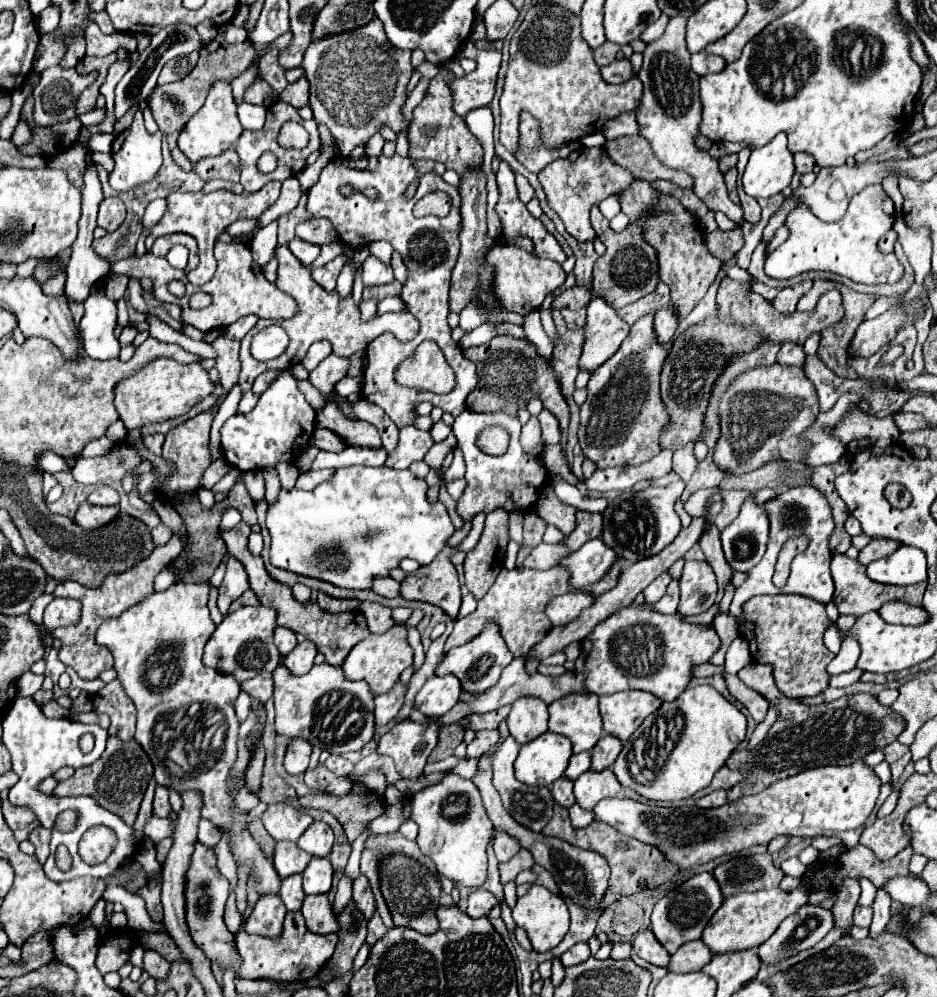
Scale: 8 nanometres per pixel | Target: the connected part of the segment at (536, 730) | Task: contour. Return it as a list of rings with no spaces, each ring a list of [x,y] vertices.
[[[519,697],[511,707],[507,725],[517,743],[529,743],[547,731],[547,705],[537,697]]]

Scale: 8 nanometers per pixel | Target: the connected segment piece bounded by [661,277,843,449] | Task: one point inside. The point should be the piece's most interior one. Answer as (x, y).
(691, 368)

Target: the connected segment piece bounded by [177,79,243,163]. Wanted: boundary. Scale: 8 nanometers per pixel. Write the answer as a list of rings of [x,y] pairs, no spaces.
[[[219,79],[211,85],[205,105],[199,109],[197,115],[191,117],[191,121],[179,133],[177,145],[189,157],[191,163],[197,163],[203,157],[215,157],[215,155],[221,155],[223,151],[227,151],[231,145],[237,143],[241,133],[243,133],[243,127],[241,127],[241,121],[237,117],[237,103],[233,99],[231,83]]]

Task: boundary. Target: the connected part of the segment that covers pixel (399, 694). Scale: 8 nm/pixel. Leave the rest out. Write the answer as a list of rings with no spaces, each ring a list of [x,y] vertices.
[[[401,681],[391,689],[391,693],[383,693],[375,697],[375,729],[385,727],[401,709],[403,697],[407,687],[401,685]]]

